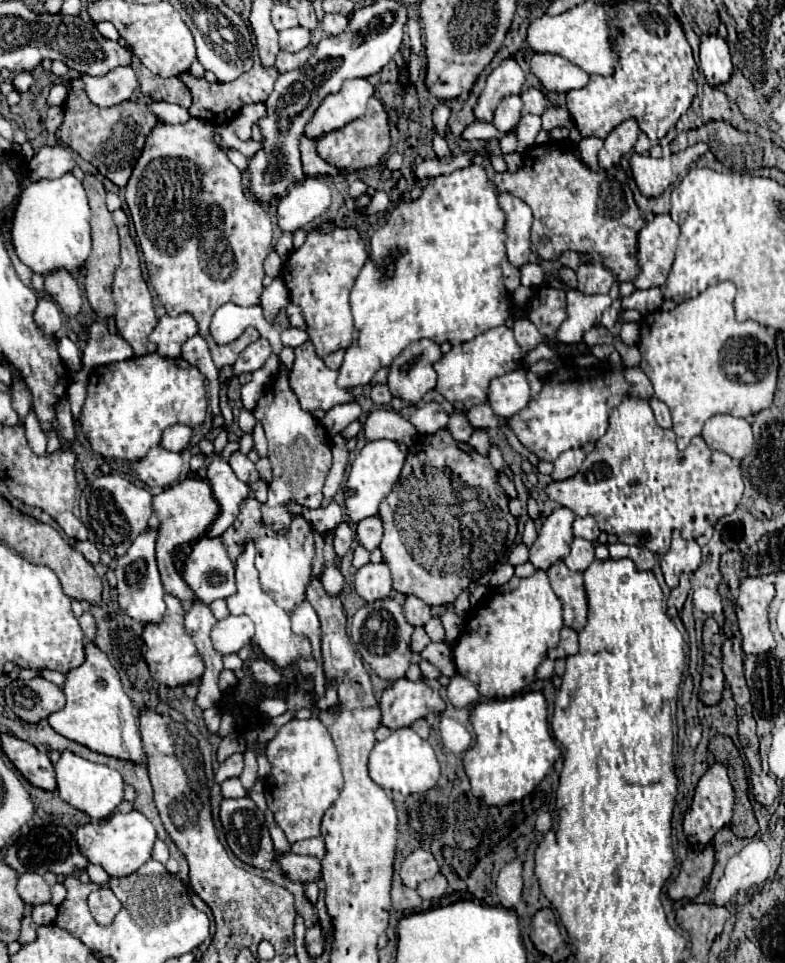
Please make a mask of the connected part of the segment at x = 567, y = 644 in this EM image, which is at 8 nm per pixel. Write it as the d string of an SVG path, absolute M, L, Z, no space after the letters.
M564 626L560 632L560 642L554 650L548 650L548 658L558 660L558 658L574 656L574 654L578 654L578 634L572 628Z

